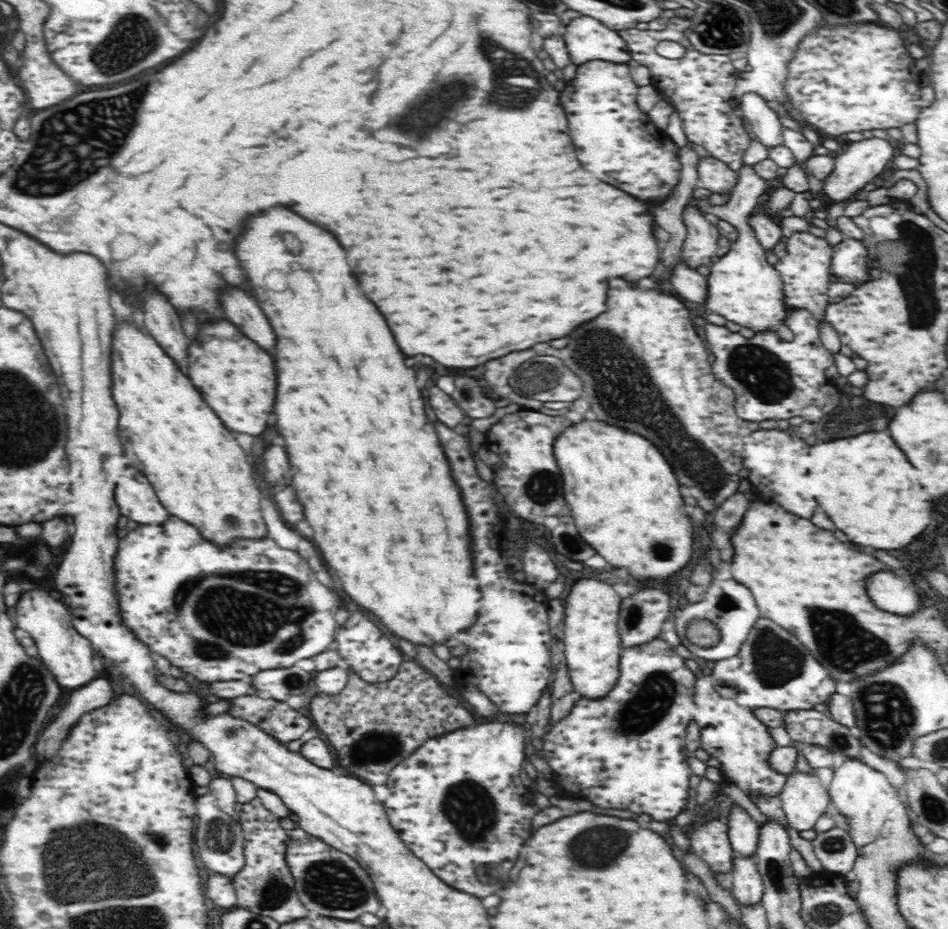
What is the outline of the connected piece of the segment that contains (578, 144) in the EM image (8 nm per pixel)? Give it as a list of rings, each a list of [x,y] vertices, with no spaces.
[[[592,61],[581,64],[577,69],[576,77],[572,79],[572,82],[566,83],[564,90],[562,90],[560,102],[562,102],[562,106],[564,106],[566,114],[568,114],[568,132],[570,132],[570,136],[572,136],[572,142],[574,142],[578,160],[584,162],[586,168],[588,168],[590,172],[594,172],[594,176],[596,176],[598,180],[602,180],[602,182],[608,182],[608,184],[612,184],[612,186],[616,186],[616,188],[628,192],[628,194],[636,194],[636,198],[644,198],[644,202],[665,203],[667,201],[666,198],[670,198],[670,195],[674,192],[674,189],[678,186],[681,179],[682,163],[680,162],[679,155],[680,148],[676,146],[675,142],[670,140],[670,137],[664,131],[661,131],[654,125],[647,113],[641,112],[641,108],[636,102],[639,86],[636,85],[636,82],[634,82],[630,75],[628,64],[624,64],[624,62],[622,62],[622,64],[612,64],[612,62]]]

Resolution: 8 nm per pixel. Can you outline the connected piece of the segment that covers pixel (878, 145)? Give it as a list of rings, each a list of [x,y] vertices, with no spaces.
[[[872,137],[857,142],[850,142],[846,152],[835,157],[834,170],[823,180],[823,193],[829,201],[843,201],[857,194],[868,182],[875,181],[885,172],[884,168],[894,158],[894,148],[890,142]]]

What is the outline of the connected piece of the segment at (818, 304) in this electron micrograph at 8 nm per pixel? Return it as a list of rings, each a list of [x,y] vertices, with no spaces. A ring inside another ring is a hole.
[[[797,232],[784,239],[778,250],[779,261],[773,267],[780,273],[783,282],[783,297],[789,306],[805,308],[814,318],[825,318],[825,310],[829,305],[828,286],[831,283],[832,247],[826,239],[818,238],[808,232]]]

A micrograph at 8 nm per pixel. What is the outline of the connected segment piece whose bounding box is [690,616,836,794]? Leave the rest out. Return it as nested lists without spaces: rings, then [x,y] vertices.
[[[760,616],[756,622],[754,622],[754,626],[752,626],[752,630],[748,632],[748,636],[746,636],[746,640],[742,642],[742,646],[740,646],[739,653],[732,658],[727,658],[726,660],[720,660],[720,662],[716,662],[716,666],[714,666],[714,670],[712,670],[712,674],[702,676],[696,679],[695,693],[694,693],[694,710],[690,712],[692,714],[692,719],[694,719],[699,726],[700,729],[700,740],[701,747],[708,752],[712,757],[716,758],[716,760],[720,761],[721,768],[723,768],[722,777],[726,778],[732,784],[735,784],[738,788],[741,788],[745,793],[748,792],[759,792],[759,794],[779,794],[781,790],[784,788],[784,782],[787,781],[787,775],[782,775],[774,769],[770,768],[768,765],[768,754],[776,748],[776,743],[774,739],[772,739],[772,735],[768,727],[760,722],[760,719],[757,717],[757,713],[759,709],[763,708],[773,708],[776,710],[787,711],[787,710],[810,710],[813,708],[814,704],[827,704],[831,696],[836,693],[836,682],[832,682],[832,676],[828,674],[828,670],[812,656],[805,648],[804,645],[801,644],[797,638],[789,632],[789,630],[782,629],[780,626],[776,626],[770,618],[764,618],[764,616]]]

